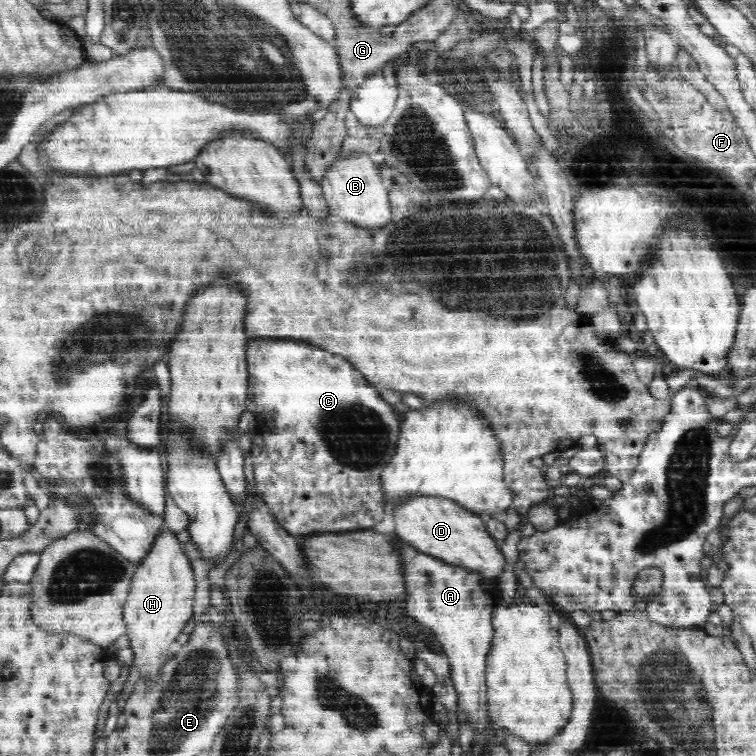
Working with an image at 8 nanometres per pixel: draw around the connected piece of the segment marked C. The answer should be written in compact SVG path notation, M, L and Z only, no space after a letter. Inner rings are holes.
M254 339L250 340L246 346L247 371L249 372L247 410L256 416L269 414L268 423L272 426L270 431L257 434L261 450L258 456L253 457L255 490L264 500L269 511L273 513L273 517L280 527L296 538L371 529L375 524L384 520L384 491L381 490L380 476L382 468L388 464L395 453L398 434L400 434L400 420L394 414L392 406L380 398L376 388L372 384L368 384L364 376L358 370L354 370L354 366L348 360L344 360L338 354L326 352L326 349L306 346L300 342L284 339Z

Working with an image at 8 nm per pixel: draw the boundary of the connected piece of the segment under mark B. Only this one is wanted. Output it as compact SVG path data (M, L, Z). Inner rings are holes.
M353 153L350 154L350 158L338 157L319 183L330 215L362 228L380 228L390 224L393 214L388 188L382 183L380 170L373 158L367 153Z

